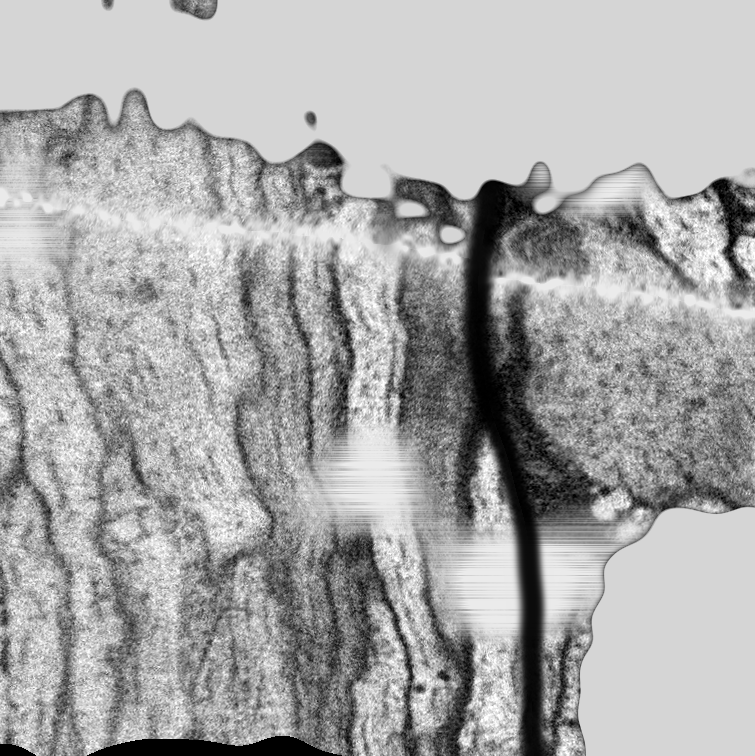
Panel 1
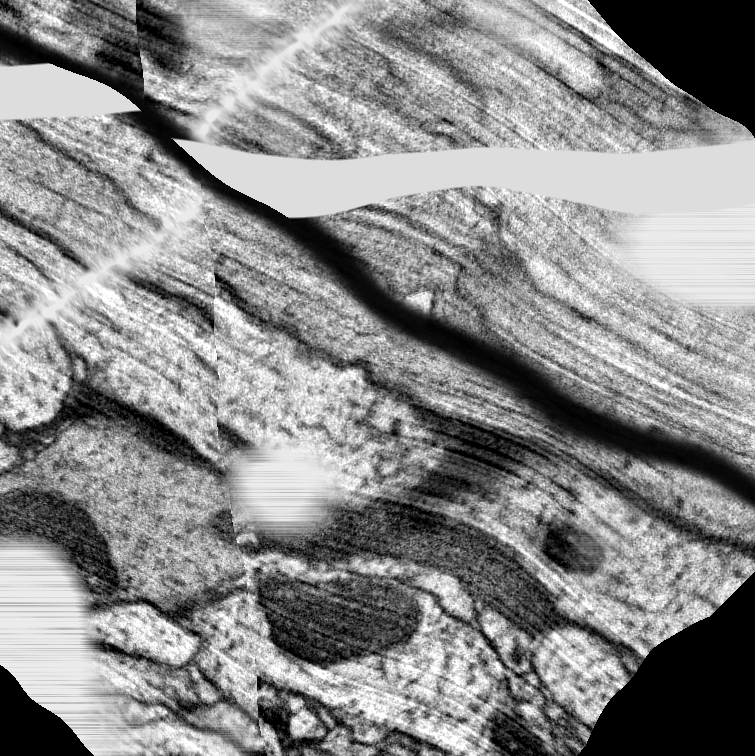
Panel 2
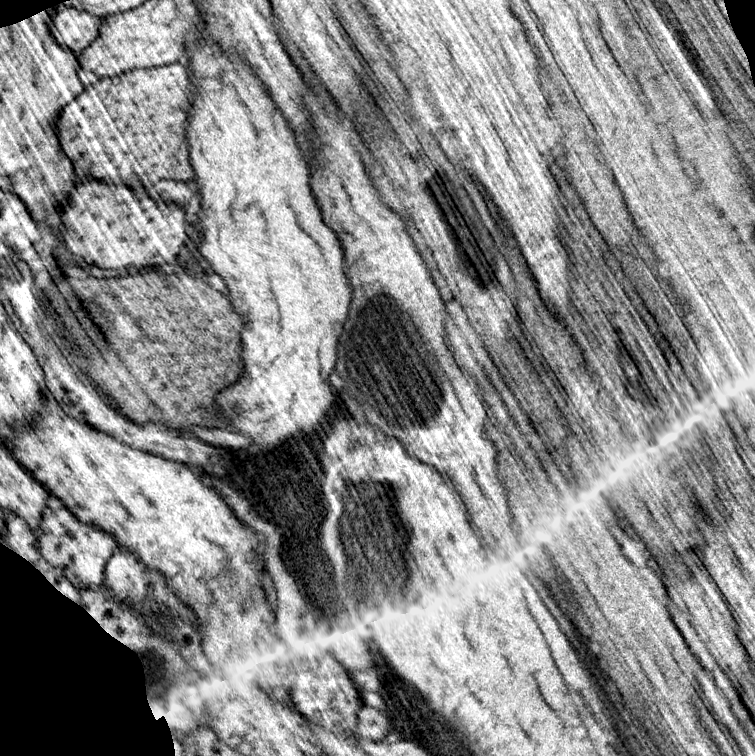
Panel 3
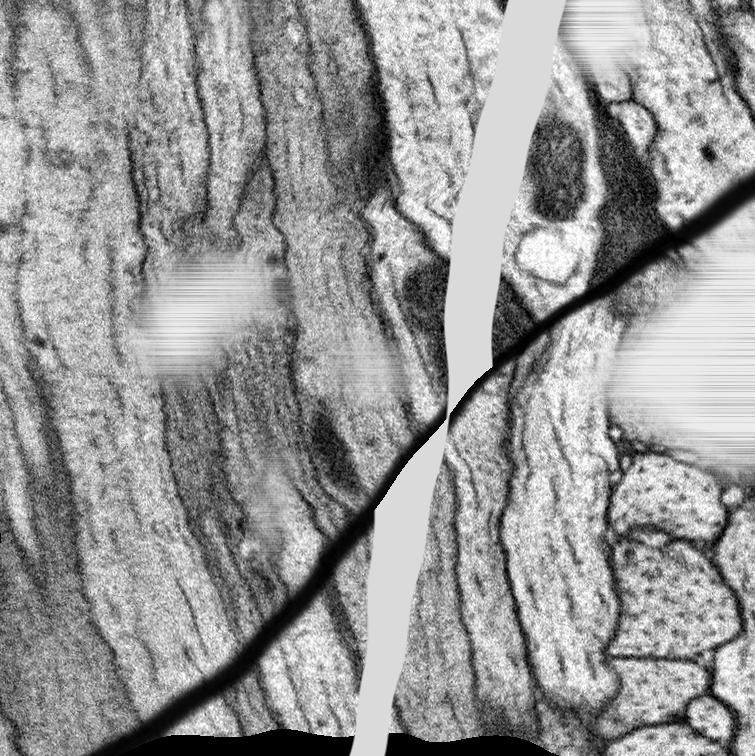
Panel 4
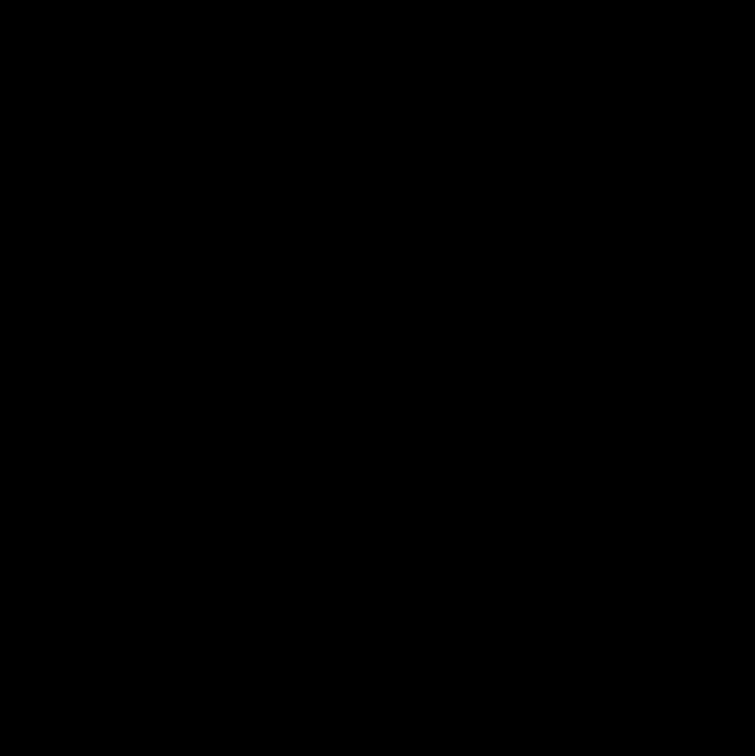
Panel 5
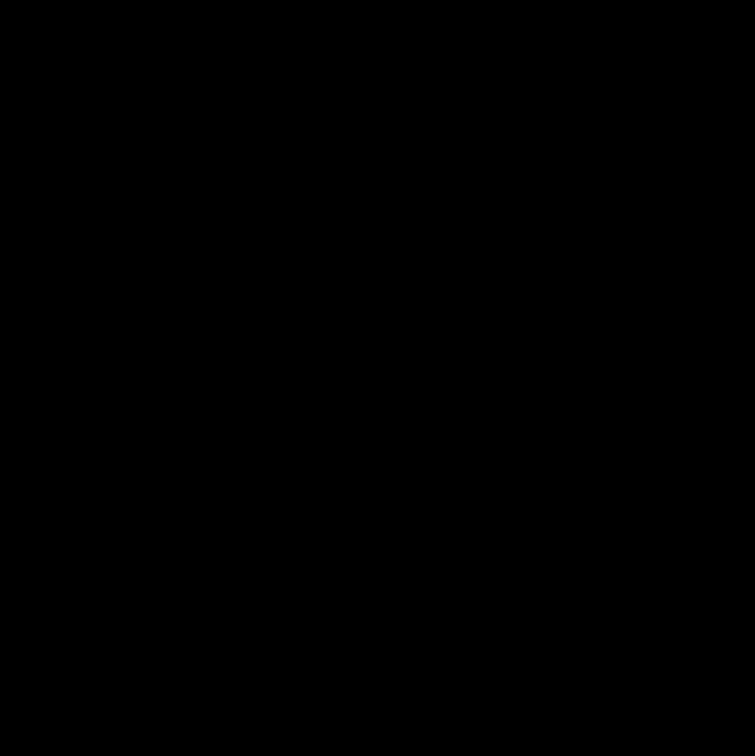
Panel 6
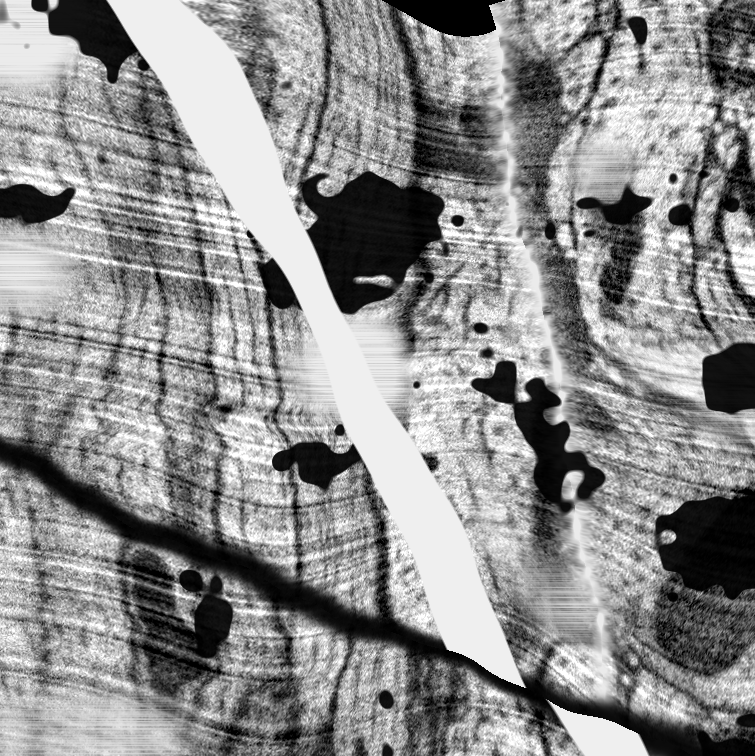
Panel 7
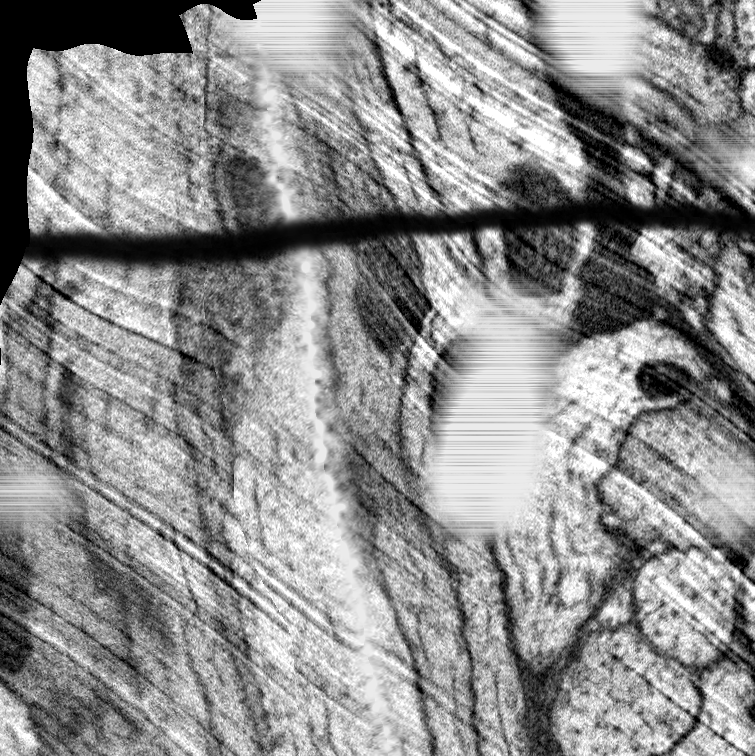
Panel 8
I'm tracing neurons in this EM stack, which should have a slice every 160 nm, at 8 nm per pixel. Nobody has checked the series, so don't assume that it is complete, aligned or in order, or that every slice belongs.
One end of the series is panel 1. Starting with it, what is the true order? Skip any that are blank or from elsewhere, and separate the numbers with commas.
1, 2, 7, 4, 3, 8

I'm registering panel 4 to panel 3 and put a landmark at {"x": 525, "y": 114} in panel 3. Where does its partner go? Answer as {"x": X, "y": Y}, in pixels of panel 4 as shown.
{"x": 267, "y": 555}

